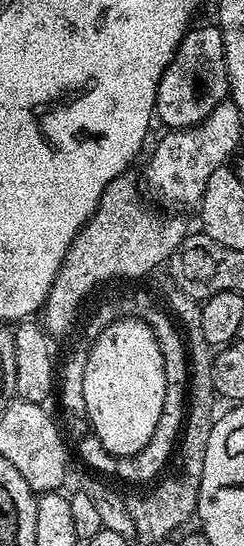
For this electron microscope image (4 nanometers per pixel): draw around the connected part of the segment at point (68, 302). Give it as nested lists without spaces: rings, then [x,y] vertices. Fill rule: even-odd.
[[[130,172],[120,174],[104,190],[99,200],[99,206],[92,214],[90,220],[80,229],[78,237],[72,241],[60,265],[54,284],[47,294],[47,300],[42,307],[41,323],[49,337],[58,338],[66,335],[72,328],[82,302],[86,296],[104,282],[116,278],[138,278],[146,275],[154,268],[167,263],[182,242],[183,238],[176,238],[176,226],[172,226],[172,234],[160,234],[164,226],[168,226],[168,216],[158,215],[144,208],[140,202],[138,184]]]

